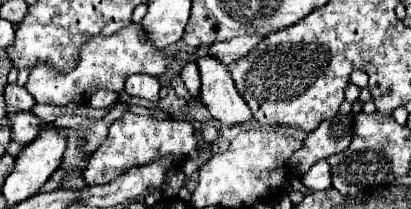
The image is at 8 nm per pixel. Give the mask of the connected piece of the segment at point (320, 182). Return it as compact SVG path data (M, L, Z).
M322 159L310 167L308 173L302 175L302 183L306 185L308 191L326 191L332 187L330 183L330 165Z

